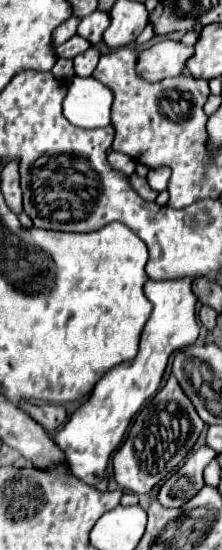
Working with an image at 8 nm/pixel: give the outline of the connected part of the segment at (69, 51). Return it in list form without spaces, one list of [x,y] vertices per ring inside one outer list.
[[[74,35],[70,41],[66,41],[60,47],[56,47],[56,57],[58,59],[74,59],[76,55],[84,53],[88,47],[90,47],[90,43],[86,39]]]

